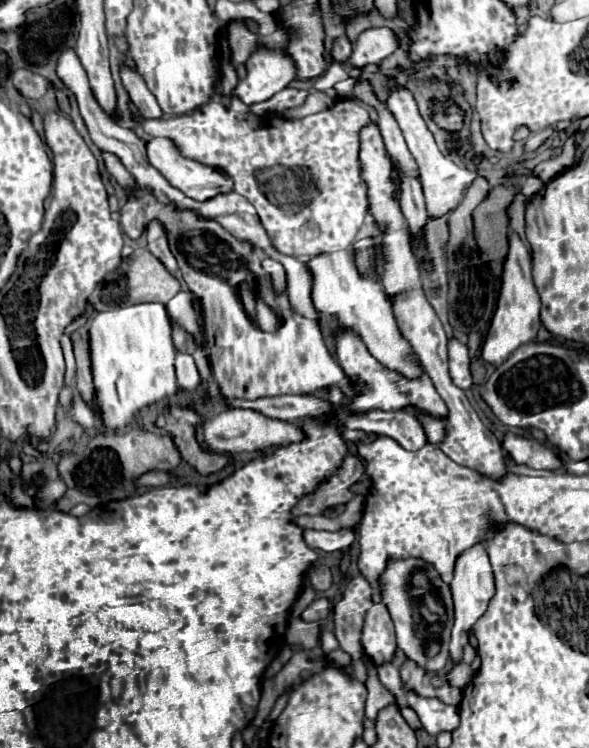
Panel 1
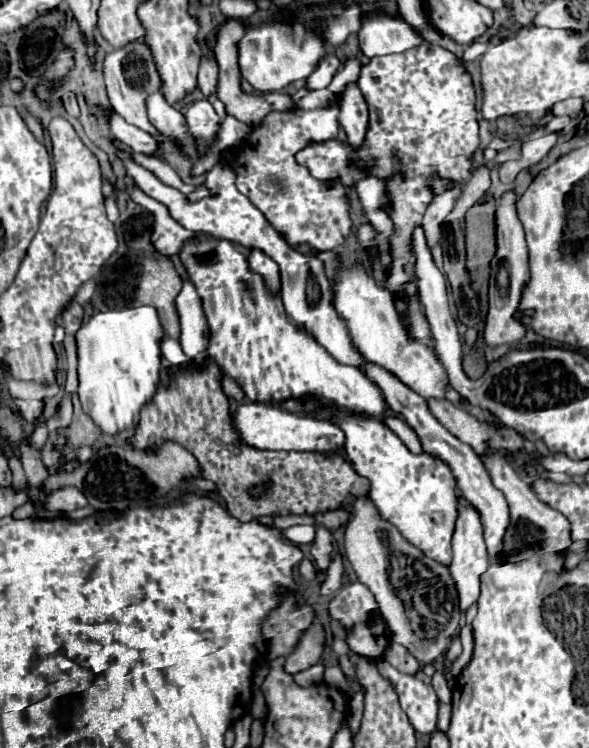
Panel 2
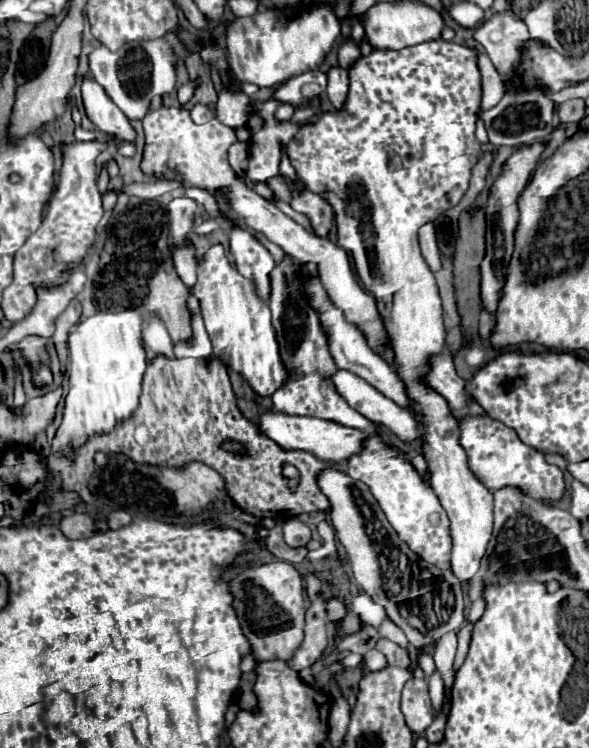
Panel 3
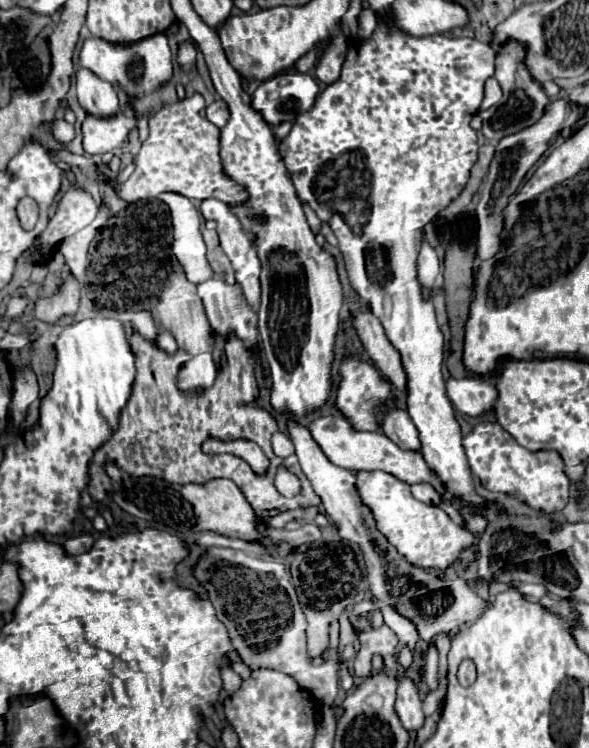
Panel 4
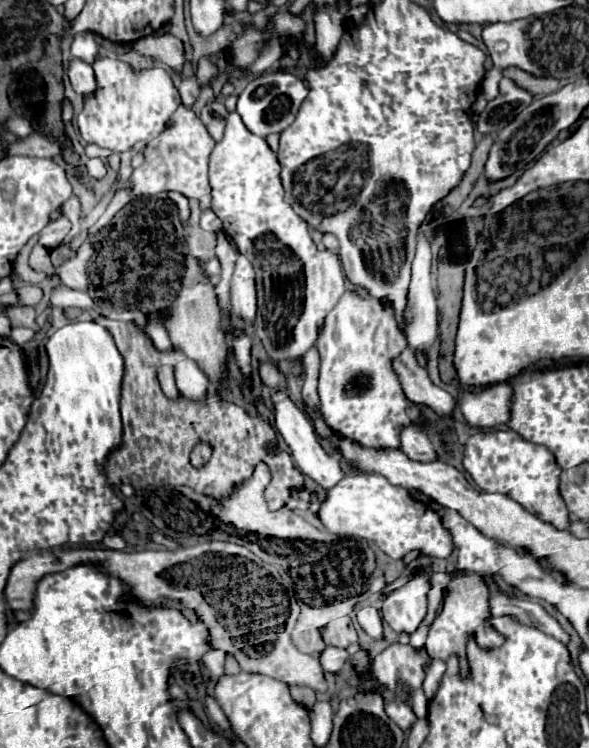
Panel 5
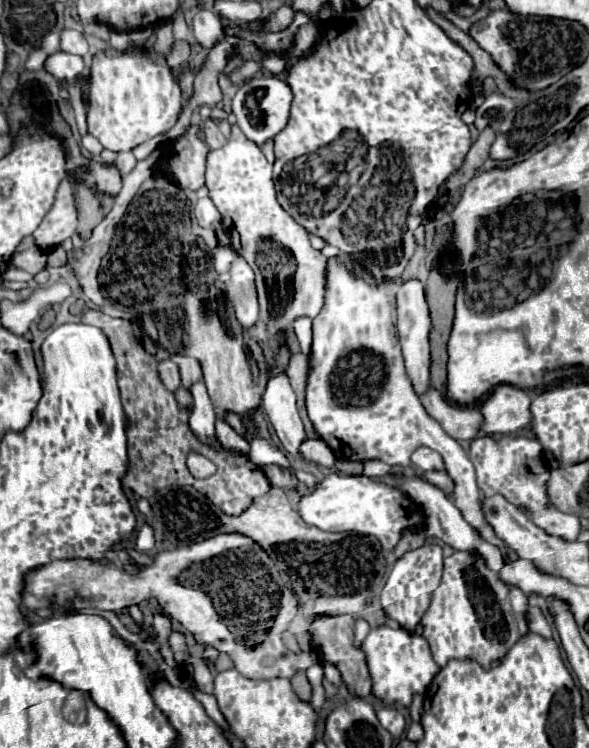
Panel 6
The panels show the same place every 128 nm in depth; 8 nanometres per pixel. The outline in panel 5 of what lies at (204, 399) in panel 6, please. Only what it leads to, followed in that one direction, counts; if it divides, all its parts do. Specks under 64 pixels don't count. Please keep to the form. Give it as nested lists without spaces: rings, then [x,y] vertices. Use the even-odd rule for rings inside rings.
[[[188,362],[188,372],[176,372],[178,392],[188,400],[202,400],[208,392],[210,380],[196,362]]]

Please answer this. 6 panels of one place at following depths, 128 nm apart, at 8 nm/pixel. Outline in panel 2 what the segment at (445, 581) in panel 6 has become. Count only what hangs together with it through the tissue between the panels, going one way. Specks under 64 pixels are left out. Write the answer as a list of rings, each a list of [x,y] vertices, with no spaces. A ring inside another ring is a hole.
[[[440,702],[440,712],[438,712],[438,730],[446,732],[450,726],[450,704]]]

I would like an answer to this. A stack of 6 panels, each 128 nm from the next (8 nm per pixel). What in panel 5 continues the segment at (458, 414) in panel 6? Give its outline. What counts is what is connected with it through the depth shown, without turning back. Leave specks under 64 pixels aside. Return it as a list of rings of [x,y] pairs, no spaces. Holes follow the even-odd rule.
[[[406,348],[400,356],[396,356],[396,360],[392,360],[392,368],[410,402],[426,404],[438,416],[450,414],[454,410],[454,404],[456,404],[454,396],[450,396],[448,392],[432,384],[428,372],[416,362],[414,352],[410,348]]]

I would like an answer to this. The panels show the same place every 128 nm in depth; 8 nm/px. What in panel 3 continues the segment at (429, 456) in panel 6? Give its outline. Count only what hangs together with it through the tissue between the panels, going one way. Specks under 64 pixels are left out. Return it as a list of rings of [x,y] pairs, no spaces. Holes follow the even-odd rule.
[[[336,370],[330,376],[330,380],[336,392],[348,402],[348,406],[360,412],[362,416],[366,416],[368,420],[390,428],[394,434],[398,434],[406,442],[412,442],[414,438],[418,438],[418,428],[412,416],[406,410],[402,410],[396,402],[380,394],[366,380],[358,378],[348,370]]]

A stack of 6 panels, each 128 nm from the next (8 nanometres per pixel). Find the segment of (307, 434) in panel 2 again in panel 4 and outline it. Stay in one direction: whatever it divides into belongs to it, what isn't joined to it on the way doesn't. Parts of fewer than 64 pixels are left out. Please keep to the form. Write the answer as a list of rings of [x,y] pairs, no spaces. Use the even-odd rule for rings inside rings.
[[[318,416],[314,422],[310,422],[308,428],[310,428],[310,434],[316,440],[316,444],[326,454],[326,458],[336,466],[342,466],[346,470],[356,470],[356,472],[358,470],[384,470],[408,484],[430,482],[438,492],[442,492],[442,483],[438,482],[438,478],[432,476],[432,472],[424,464],[424,458],[420,456],[420,452],[402,450],[382,432],[360,432],[360,430],[352,428],[352,424],[348,424],[348,420],[344,416]]]

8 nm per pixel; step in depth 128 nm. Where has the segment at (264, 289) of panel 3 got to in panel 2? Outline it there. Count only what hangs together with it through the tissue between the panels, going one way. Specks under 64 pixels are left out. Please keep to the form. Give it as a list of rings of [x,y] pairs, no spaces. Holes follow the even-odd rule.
[[[252,250],[248,256],[248,262],[250,262],[250,268],[264,278],[266,288],[272,294],[278,294],[280,292],[280,268],[278,268],[278,264],[260,250]]]

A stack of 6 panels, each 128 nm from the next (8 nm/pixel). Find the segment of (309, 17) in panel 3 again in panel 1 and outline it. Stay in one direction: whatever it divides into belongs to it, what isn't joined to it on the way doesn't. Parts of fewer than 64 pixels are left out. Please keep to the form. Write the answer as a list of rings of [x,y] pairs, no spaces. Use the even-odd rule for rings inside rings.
[[[258,48],[258,52],[248,58],[246,70],[248,76],[232,90],[232,98],[240,98],[246,106],[272,98],[296,78],[292,58],[266,48]]]

